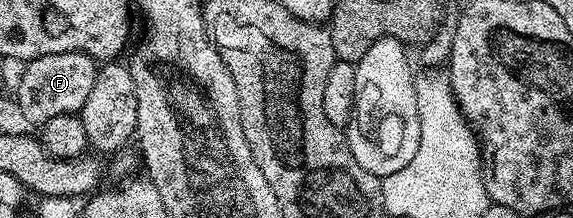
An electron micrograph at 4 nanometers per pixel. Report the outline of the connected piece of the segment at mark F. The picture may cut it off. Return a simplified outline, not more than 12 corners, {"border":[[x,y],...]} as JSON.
{"border":[[80,52],[21,67],[18,110],[41,124],[78,114],[99,63]]}

